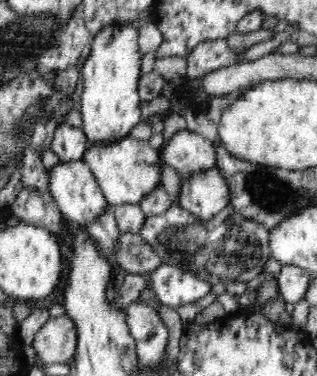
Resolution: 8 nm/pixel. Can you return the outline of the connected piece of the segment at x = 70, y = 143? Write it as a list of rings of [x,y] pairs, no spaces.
[[[66,123],[60,124],[55,131],[51,152],[62,162],[82,161],[88,150],[88,141],[81,128],[74,128]]]

